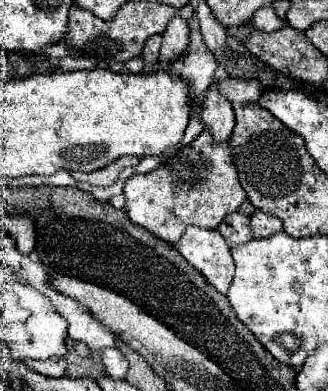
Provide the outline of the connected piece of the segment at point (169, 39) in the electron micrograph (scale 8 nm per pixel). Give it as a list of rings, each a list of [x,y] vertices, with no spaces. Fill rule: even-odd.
[[[175,16],[167,30],[163,32],[163,44],[161,44],[161,56],[159,62],[161,64],[171,64],[175,60],[179,60],[189,46],[189,26],[185,20],[181,20],[179,16]]]

